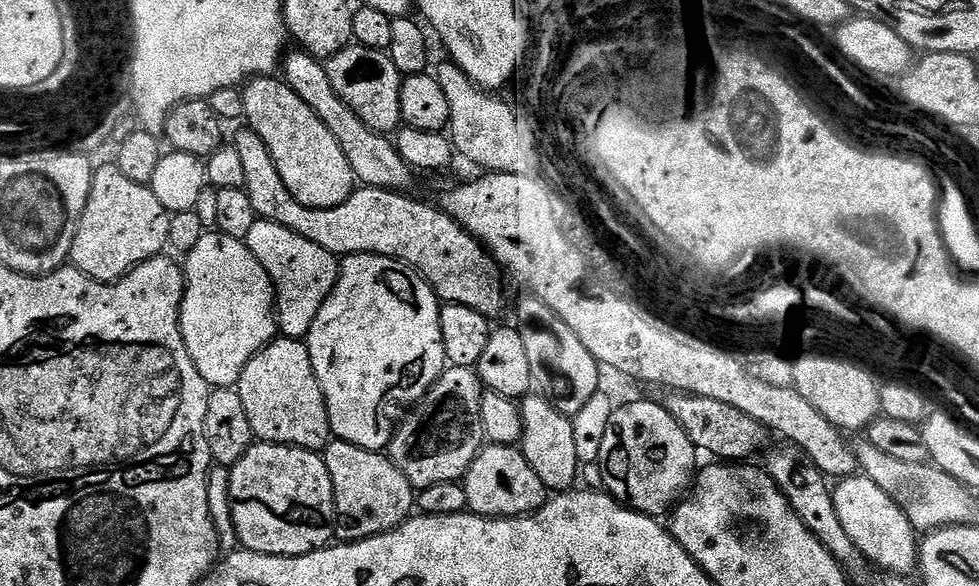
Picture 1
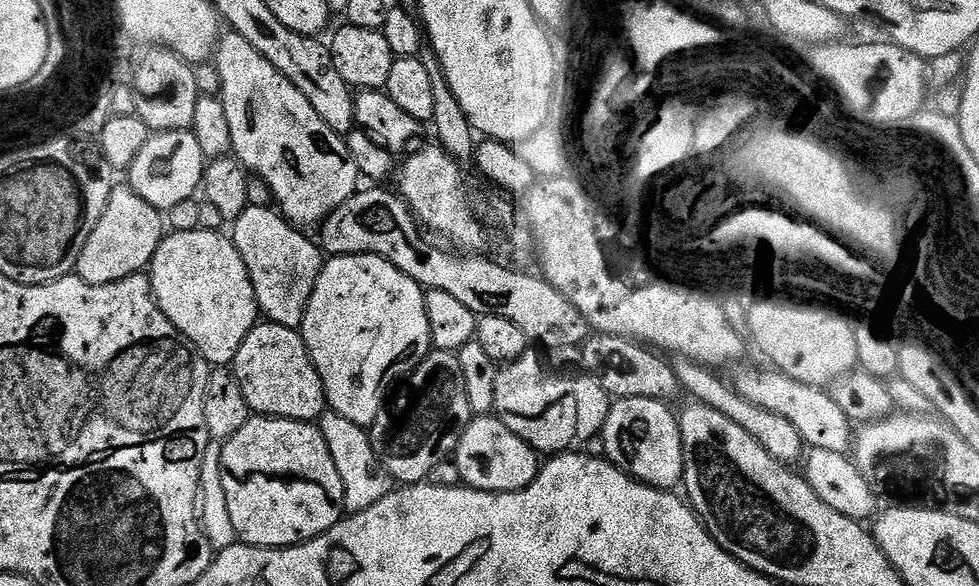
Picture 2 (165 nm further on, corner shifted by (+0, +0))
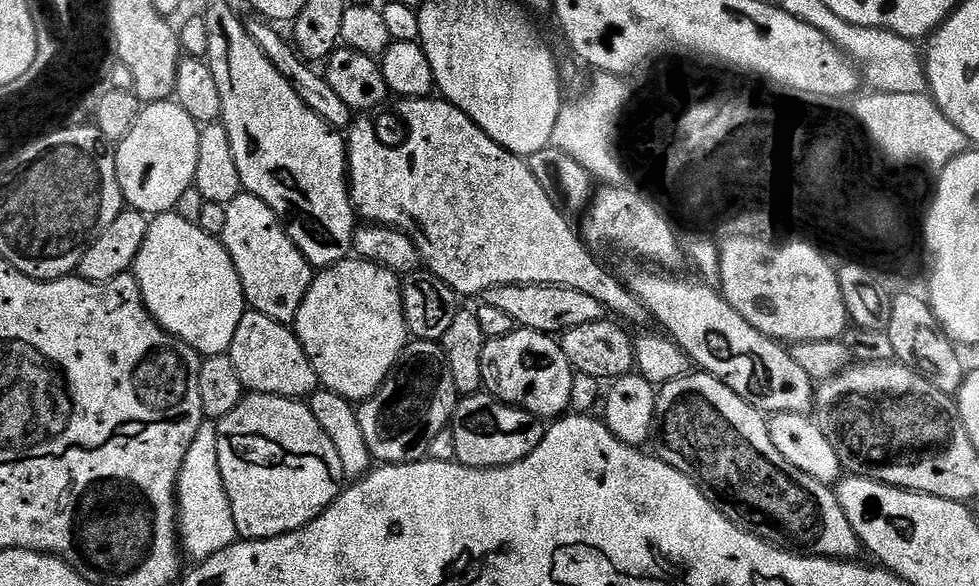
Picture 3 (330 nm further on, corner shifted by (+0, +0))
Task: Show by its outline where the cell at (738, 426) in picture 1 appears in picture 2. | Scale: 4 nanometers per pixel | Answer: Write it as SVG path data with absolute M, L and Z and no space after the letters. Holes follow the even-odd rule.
M589 335L582 345L585 373L591 374L602 382L602 387L613 398L669 398L681 391L672 364L659 351L624 336Z

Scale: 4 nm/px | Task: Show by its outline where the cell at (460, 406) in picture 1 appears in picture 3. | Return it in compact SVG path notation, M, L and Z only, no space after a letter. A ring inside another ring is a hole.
M413 339L402 350L398 362L382 382L382 386L370 399L357 407L358 426L362 426L362 438L370 450L373 461L380 464L412 464L428 455L430 438L452 423L452 415L458 403L458 393L454 386L454 374L446 362L446 354L435 340Z

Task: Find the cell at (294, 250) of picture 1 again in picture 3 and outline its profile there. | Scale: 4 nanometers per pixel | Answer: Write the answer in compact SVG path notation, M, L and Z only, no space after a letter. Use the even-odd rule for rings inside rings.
M241 191L234 202L226 205L226 230L222 243L234 262L234 270L238 270L238 278L242 282L242 290L247 307L258 314L266 314L266 318L274 318L279 324L295 325L296 315L312 285L314 269L300 253L298 246L288 236L279 216L254 194Z

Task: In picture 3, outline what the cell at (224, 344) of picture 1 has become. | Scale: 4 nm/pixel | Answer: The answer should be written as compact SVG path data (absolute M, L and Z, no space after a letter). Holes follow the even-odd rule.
M175 211L162 212L148 225L134 275L148 312L169 334L186 342L201 357L227 353L244 317L246 301L238 270L217 237L206 234L199 223L186 222Z

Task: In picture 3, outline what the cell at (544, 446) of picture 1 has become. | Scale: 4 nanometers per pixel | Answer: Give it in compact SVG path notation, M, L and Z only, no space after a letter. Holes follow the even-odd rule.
M518 326L502 338L484 341L482 378L487 395L539 416L545 422L555 421L571 409L573 375L572 363L566 358L555 335Z

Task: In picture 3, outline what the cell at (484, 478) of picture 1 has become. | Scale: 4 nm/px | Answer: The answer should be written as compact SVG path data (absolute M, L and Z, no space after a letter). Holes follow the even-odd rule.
M487 394L463 397L456 405L450 427L454 434L454 446L458 450L456 460L471 468L501 468L502 466L510 466L514 462L529 456L538 446L538 442L542 442L546 431L545 421L541 420L539 416L509 404L503 404L501 400Z

